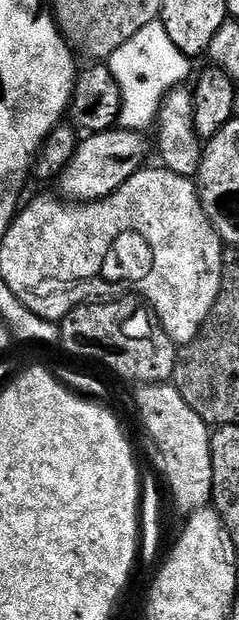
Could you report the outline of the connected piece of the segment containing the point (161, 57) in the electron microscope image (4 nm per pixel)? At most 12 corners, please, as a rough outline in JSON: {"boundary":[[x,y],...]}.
{"boundary":[[163,22],[138,29],[106,63],[124,101],[119,126],[147,132],[189,55]]}

